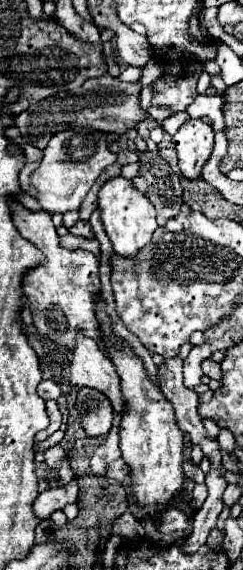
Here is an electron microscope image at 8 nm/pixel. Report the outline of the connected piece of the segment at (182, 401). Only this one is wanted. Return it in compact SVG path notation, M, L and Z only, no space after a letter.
M166 358L164 364L158 366L158 386L164 392L164 396L174 404L176 422L180 430L190 434L192 444L198 444L202 452L210 458L212 466L220 464L220 446L218 440L212 440L206 436L206 428L202 424L202 418L198 416L198 394L194 390L188 390L182 384L182 358Z

